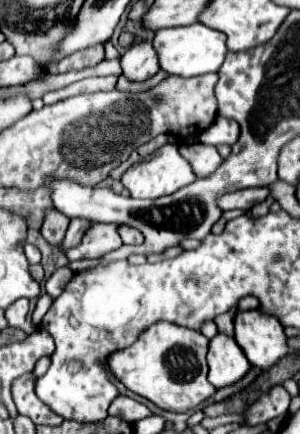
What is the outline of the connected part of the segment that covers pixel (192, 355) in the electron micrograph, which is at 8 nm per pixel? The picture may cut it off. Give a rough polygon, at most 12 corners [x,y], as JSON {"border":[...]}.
{"border":[[157,321],[109,371],[165,411],[215,393],[201,331]]}

